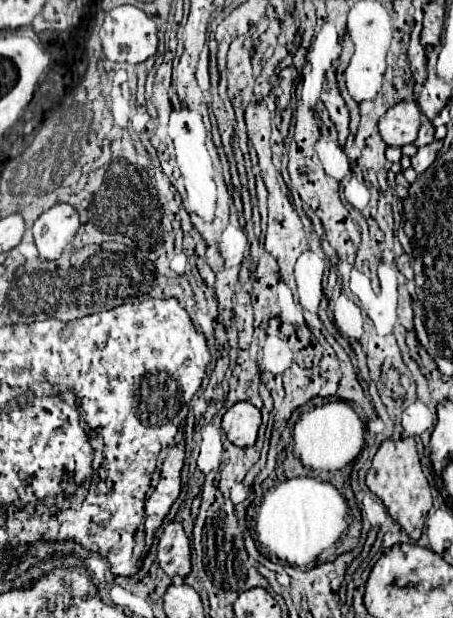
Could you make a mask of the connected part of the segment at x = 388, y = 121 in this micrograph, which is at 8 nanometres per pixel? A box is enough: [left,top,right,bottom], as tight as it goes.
[379,100,423,146]

